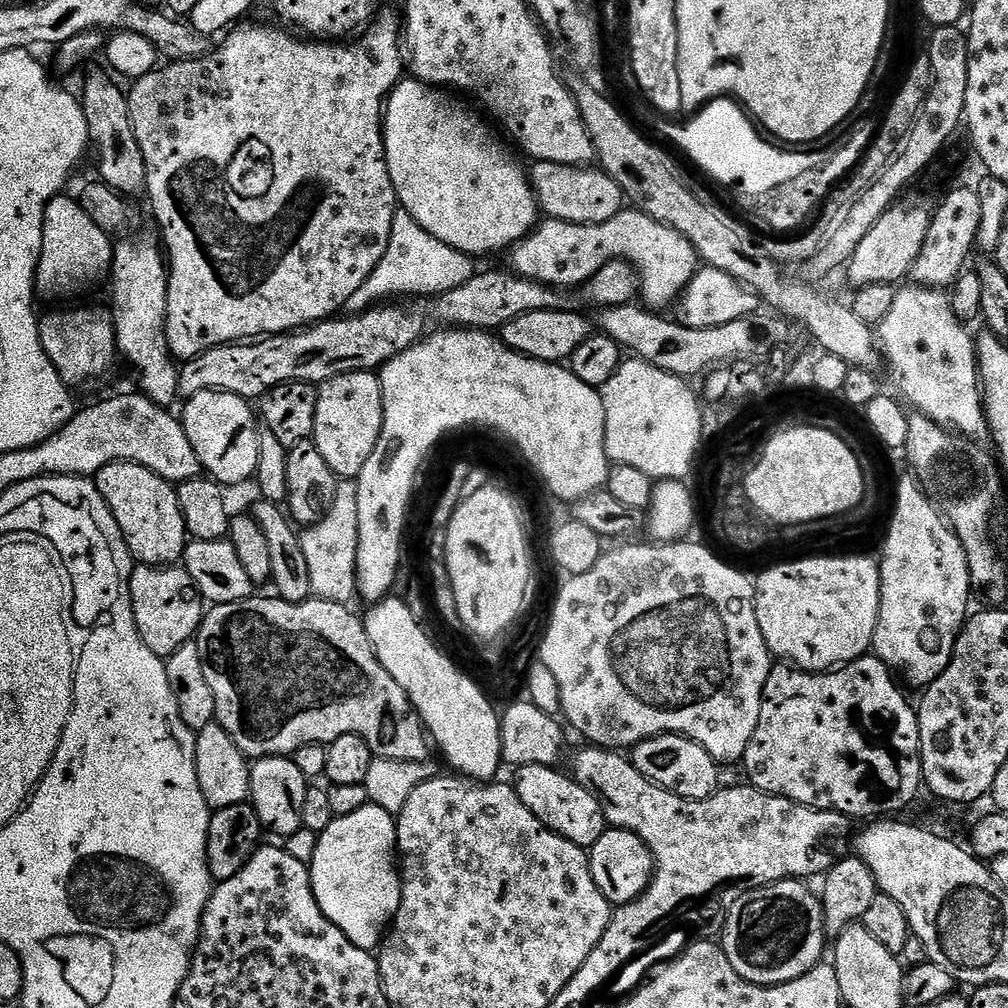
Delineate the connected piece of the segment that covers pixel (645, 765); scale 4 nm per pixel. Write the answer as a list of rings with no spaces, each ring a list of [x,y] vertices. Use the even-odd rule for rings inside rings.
[[[668,732],[664,736],[643,740],[631,749],[630,759],[638,774],[642,774],[659,788],[687,800],[704,800],[715,794],[722,784],[718,761],[689,736],[676,736],[673,732]]]

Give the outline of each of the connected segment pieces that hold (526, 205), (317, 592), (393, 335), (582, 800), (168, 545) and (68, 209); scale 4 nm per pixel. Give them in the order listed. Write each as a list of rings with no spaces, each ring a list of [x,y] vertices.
[[[415,78],[401,79],[396,89],[388,95],[388,103],[384,105],[384,149],[386,150],[386,166],[390,170],[390,182],[396,191],[399,207],[408,212],[410,218],[414,218],[414,222],[418,222],[418,226],[422,226],[422,230],[426,230],[426,234],[434,234],[434,238],[438,238],[438,242],[446,242],[446,246],[454,246],[454,250],[464,252],[473,258],[488,256],[491,252],[507,253],[512,245],[517,244],[523,236],[528,235],[536,227],[538,217],[541,215],[540,206],[532,192],[529,173],[512,157],[513,149],[507,143],[504,145],[488,129],[489,121],[487,119],[479,120],[466,105],[459,104],[452,96],[455,95],[433,85],[424,84]]]
[[[344,478],[337,483],[330,510],[316,524],[309,524],[299,533],[306,570],[310,570],[312,596],[351,605],[357,599],[356,558],[358,556],[358,490],[355,479]]]
[[[404,302],[401,308],[388,308],[392,306],[376,306],[371,310],[359,314],[345,315],[345,320],[341,318],[329,318],[321,320],[319,324],[313,324],[307,328],[302,328],[294,332],[282,332],[278,336],[265,336],[257,339],[255,342],[237,342],[235,344],[223,344],[217,348],[206,350],[202,354],[198,354],[192,360],[183,361],[182,367],[179,369],[180,374],[180,390],[179,395],[187,398],[194,394],[202,394],[203,392],[229,392],[230,394],[238,394],[245,398],[259,398],[264,393],[269,392],[274,386],[279,384],[289,384],[290,382],[306,382],[307,384],[321,385],[325,384],[330,378],[341,376],[342,374],[350,374],[351,372],[371,372],[379,369],[388,360],[393,360],[398,354],[402,354],[402,350],[410,350],[410,346],[414,346],[419,340],[429,335],[430,329],[433,327],[432,320],[428,317],[427,303],[424,302]]]
[[[524,764],[515,769],[514,787],[518,798],[526,802],[526,810],[538,818],[552,832],[574,842],[580,848],[591,850],[594,842],[606,830],[606,821],[598,798],[589,788],[584,788],[571,775],[560,773],[559,767],[547,768],[537,764]]]
[[[121,462],[119,464],[107,464],[101,472],[96,473],[94,483],[96,489],[102,494],[110,514],[114,514],[134,561],[140,564],[172,566],[183,557],[184,545],[189,543],[190,537],[184,525],[182,510],[178,506],[176,488],[167,480],[163,480],[158,474],[154,474],[137,464]]]
[[[68,194],[55,196],[46,206],[44,215],[44,229],[42,230],[42,250],[40,261],[36,267],[36,279],[34,281],[34,292],[37,297],[45,296],[48,300],[68,300],[71,296],[80,296],[88,292],[100,279],[109,275],[112,266],[112,249],[114,247],[109,233],[103,232],[86,210],[82,210],[79,199],[68,197]]]

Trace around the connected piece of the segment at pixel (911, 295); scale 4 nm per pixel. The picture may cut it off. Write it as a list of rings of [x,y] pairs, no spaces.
[[[907,287],[897,291],[890,314],[874,328],[878,352],[892,371],[895,391],[927,420],[969,438],[987,437],[973,333],[968,333],[969,329],[955,316],[947,291]]]

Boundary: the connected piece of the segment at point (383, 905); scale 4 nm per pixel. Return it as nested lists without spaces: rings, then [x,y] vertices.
[[[369,802],[366,806],[362,806],[362,810],[354,810],[354,814],[337,816],[336,819],[330,822],[330,826],[326,826],[324,832],[319,833],[315,837],[315,840],[316,849],[312,852],[312,860],[310,859],[310,871],[314,898],[318,902],[322,914],[326,918],[330,918],[330,922],[334,922],[334,926],[338,926],[338,930],[342,930],[342,934],[346,934],[346,938],[350,938],[350,942],[354,942],[354,946],[358,946],[367,952],[375,953],[379,949],[392,923],[392,919],[398,914],[398,906],[400,905],[400,870],[396,850],[396,816],[391,812],[382,810],[382,806]]]

